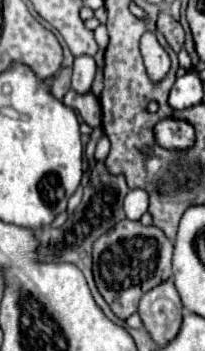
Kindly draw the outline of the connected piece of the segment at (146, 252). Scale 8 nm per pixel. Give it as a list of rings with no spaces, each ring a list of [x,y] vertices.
[[[121,220],[121,224],[115,224],[93,244],[95,284],[115,316],[127,320],[133,312],[137,312],[139,298],[171,276],[171,254],[173,244],[159,228],[131,220]]]

